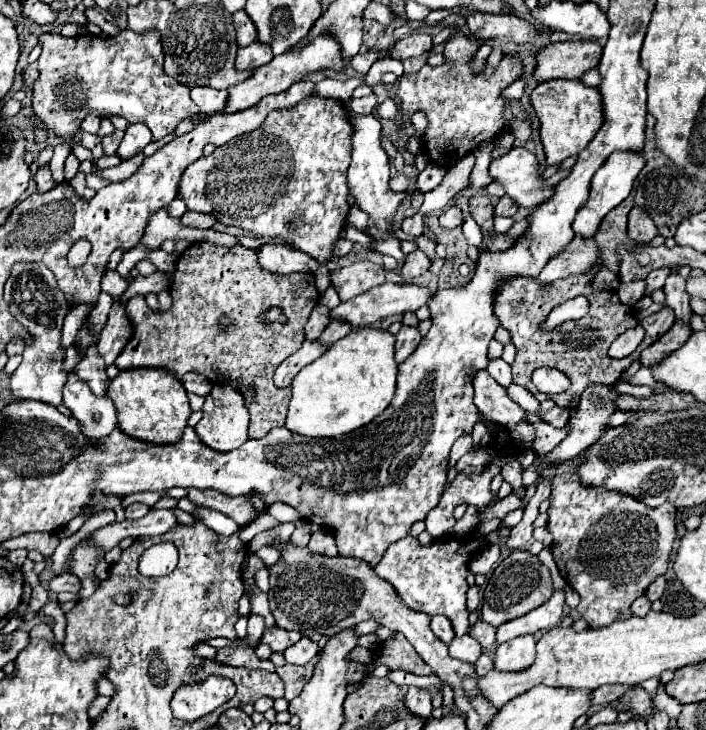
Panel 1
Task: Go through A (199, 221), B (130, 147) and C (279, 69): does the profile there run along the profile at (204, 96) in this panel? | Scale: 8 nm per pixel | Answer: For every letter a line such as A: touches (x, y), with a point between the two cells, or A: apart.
A: apart
B: apart
C: touches (224, 104)

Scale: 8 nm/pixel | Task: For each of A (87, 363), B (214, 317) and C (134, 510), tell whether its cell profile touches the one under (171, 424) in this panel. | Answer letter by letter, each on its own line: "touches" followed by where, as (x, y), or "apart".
A: touches (107, 386)
B: touches (153, 367)
C: apart

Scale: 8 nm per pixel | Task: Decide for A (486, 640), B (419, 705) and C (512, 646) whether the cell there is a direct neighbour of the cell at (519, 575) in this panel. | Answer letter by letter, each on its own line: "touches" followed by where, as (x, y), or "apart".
A: touches (488, 623)
B: apart
C: apart

